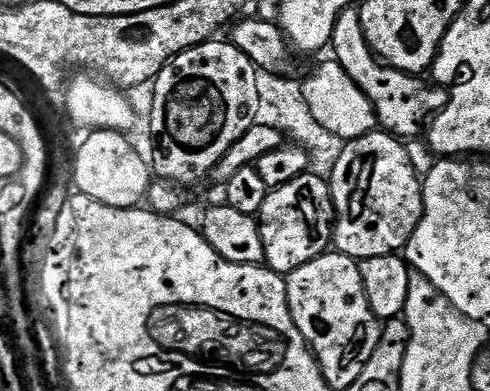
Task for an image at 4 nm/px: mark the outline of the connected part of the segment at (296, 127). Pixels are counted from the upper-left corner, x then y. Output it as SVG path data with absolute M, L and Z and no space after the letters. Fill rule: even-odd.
M258 68L256 88L258 88L259 111L257 111L255 123L280 130L285 129L289 136L290 134L295 136L294 139L308 152L308 173L326 180L331 178L346 141L339 136L335 136L334 133L328 132L311 116L310 109L304 104L301 82L292 77L285 78Z

